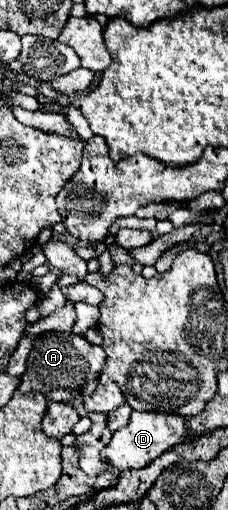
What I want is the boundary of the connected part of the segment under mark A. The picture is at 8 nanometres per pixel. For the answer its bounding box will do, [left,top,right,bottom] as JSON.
[19,332,105,402]

